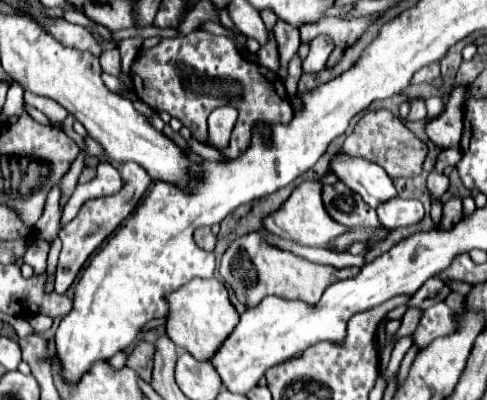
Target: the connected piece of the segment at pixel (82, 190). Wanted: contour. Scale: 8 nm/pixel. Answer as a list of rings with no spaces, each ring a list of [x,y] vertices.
[[[100,162],[98,168],[96,168],[96,176],[94,176],[90,182],[86,182],[86,184],[76,186],[74,194],[72,194],[70,200],[66,202],[64,214],[62,214],[62,226],[64,226],[66,222],[70,222],[70,220],[78,214],[80,206],[82,206],[88,198],[108,196],[108,194],[118,192],[120,188],[122,188],[122,178],[120,178],[118,170],[116,170],[112,164],[108,164],[108,162]]]

